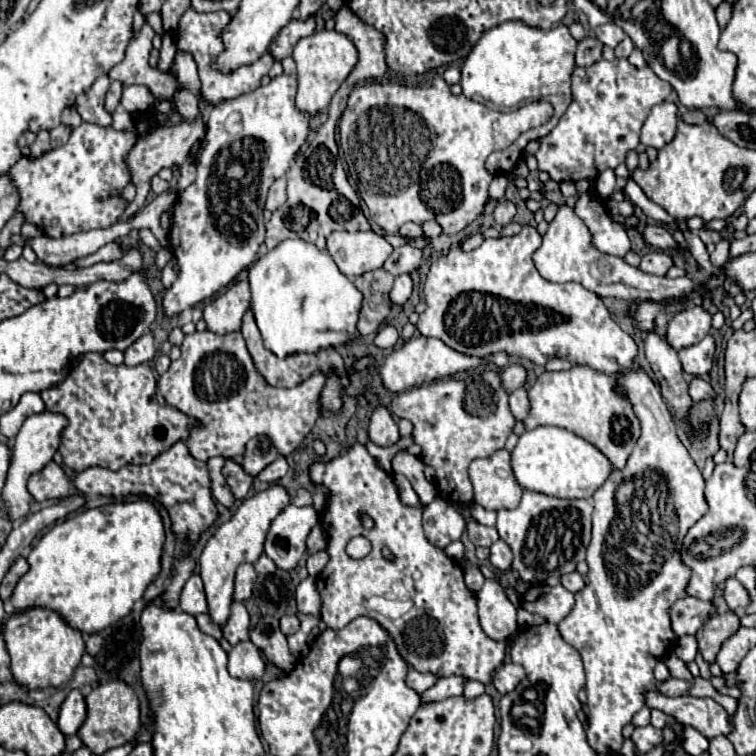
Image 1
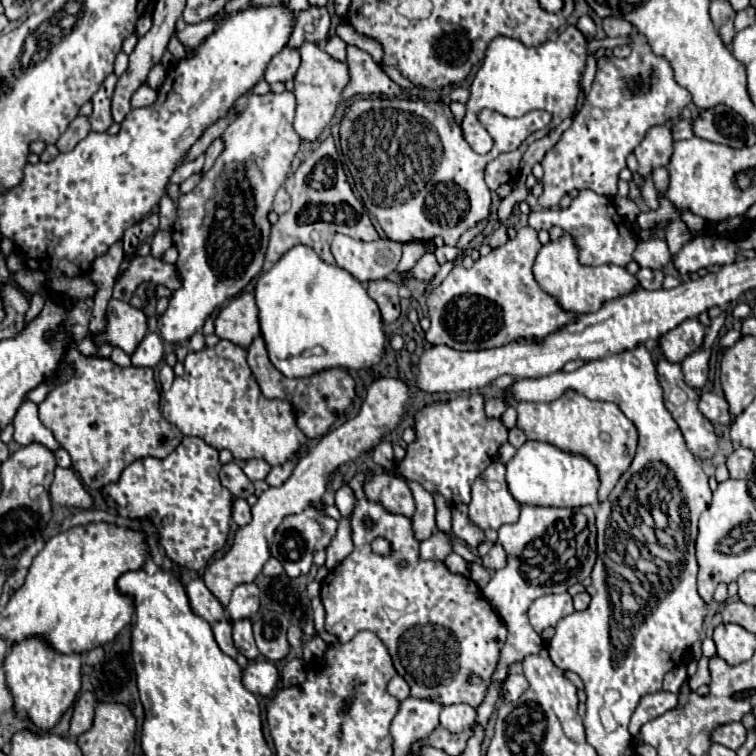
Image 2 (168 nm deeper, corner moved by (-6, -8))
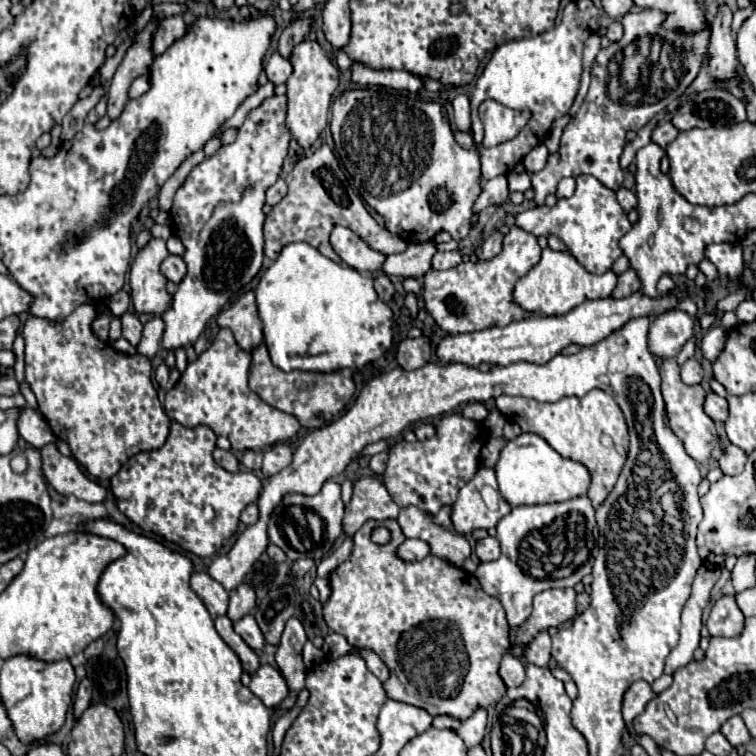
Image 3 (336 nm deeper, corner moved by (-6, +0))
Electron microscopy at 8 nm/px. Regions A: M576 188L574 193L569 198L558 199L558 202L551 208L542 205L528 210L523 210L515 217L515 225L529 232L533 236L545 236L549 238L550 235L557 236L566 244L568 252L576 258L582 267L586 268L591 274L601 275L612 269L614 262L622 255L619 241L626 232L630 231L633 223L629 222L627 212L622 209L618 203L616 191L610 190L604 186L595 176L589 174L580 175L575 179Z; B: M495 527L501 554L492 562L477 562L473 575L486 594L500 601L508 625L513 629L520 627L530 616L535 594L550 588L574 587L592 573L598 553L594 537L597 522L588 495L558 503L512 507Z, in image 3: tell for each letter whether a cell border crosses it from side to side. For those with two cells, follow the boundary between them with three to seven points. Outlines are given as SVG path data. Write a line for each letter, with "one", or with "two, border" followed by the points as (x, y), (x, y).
A: one
B: one

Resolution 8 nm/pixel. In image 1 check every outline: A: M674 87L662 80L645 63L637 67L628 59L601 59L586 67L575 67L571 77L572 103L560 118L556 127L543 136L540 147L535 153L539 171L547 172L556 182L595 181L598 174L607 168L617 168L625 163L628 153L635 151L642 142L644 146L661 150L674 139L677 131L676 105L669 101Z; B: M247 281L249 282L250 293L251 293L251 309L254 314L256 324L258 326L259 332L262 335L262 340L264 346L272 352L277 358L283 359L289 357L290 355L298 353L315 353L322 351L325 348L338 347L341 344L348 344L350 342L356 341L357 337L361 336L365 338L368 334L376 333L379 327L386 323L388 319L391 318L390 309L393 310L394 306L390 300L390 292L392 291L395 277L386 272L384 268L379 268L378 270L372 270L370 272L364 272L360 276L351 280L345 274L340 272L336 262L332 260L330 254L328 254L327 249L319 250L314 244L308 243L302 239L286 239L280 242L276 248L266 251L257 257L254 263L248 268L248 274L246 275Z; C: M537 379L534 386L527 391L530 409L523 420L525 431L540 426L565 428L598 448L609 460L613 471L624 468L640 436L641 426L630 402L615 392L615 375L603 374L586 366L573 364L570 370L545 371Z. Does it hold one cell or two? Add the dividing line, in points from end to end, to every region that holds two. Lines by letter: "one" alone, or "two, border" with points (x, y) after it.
A: two, border (668, 101), (657, 103), (647, 113), (638, 132), (640, 142)
B: two, border (352, 280), (362, 295), (362, 303), (356, 323), (357, 332), (360, 335)
C: one

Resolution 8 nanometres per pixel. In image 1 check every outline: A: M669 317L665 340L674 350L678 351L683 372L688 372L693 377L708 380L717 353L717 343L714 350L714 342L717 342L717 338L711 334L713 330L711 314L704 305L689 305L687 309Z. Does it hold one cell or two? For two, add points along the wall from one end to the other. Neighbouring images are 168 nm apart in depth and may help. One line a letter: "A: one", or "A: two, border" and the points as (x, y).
A: two, border (710, 334), (707, 334), (696, 343), (682, 347), (678, 351)

